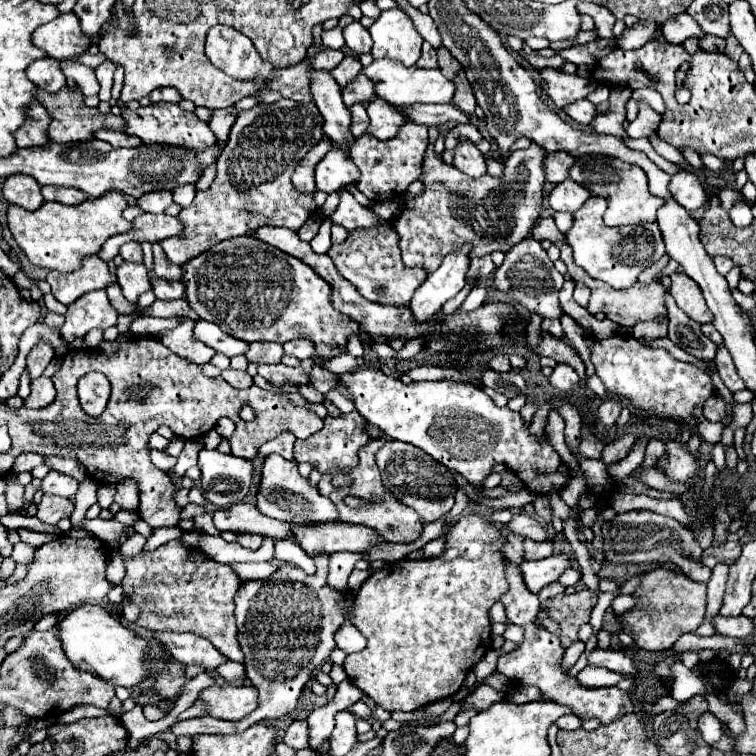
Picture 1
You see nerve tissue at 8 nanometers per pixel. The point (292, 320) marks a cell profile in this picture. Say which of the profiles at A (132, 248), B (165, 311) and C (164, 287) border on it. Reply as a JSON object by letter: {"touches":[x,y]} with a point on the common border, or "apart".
{"A":"apart","B":{"touches":[192,308]},"C":{"touches":[185,288]}}

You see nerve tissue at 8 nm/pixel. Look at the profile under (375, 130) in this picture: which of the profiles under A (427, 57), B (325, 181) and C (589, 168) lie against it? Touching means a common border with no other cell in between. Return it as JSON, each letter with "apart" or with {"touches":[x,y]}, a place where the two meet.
{"A":"apart","B":"apart","C":"apart"}

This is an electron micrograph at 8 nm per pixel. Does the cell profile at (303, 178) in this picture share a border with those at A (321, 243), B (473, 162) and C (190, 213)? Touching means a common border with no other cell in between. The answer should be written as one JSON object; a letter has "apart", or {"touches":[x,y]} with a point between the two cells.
{"A":"apart","B":"apart","C":{"touches":[296,167]}}

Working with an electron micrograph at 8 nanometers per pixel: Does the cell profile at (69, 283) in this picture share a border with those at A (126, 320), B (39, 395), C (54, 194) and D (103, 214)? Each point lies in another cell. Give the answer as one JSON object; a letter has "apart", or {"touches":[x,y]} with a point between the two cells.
{"A":"apart","B":"apart","C":"apart","D":{"touches":[77,269]}}

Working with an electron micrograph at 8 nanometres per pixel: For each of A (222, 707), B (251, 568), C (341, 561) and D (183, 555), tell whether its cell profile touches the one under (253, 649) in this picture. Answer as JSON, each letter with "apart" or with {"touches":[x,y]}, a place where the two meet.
{"A":{"touches":[243,717]},"B":{"touches":[261,579]},"C":{"touches":[327,575]},"D":{"touches":[235,623]}}

